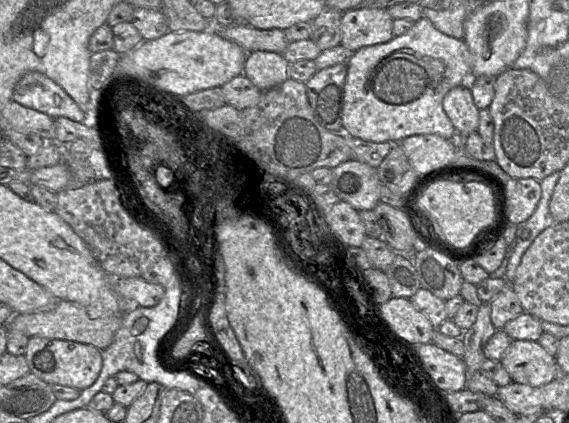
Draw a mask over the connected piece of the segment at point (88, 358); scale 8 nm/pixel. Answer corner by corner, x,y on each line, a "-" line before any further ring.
37,336
29,338
24,357
30,372
44,382
80,391
95,383
103,365
101,351
93,345

